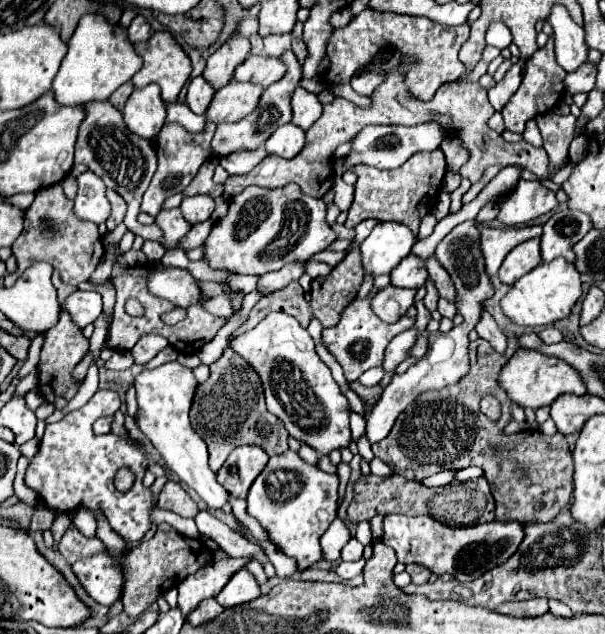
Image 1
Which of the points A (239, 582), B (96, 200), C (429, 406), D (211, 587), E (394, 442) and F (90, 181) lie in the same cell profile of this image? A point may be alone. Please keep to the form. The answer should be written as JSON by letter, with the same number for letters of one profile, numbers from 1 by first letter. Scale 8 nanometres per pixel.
{"A":1,"B":2,"C":3,"D":4,"E":3,"F":2}

